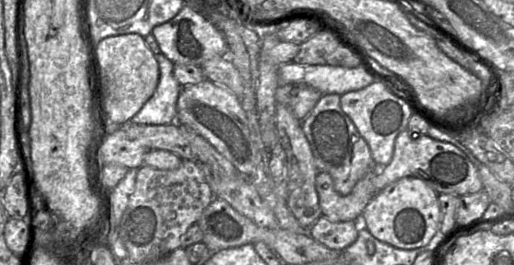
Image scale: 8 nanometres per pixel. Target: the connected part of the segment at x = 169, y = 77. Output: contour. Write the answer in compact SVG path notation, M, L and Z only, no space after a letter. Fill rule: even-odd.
M164 54L155 55L159 66L159 81L154 94L134 115L131 122L168 124L176 121L177 100L182 86L173 76L174 63Z

